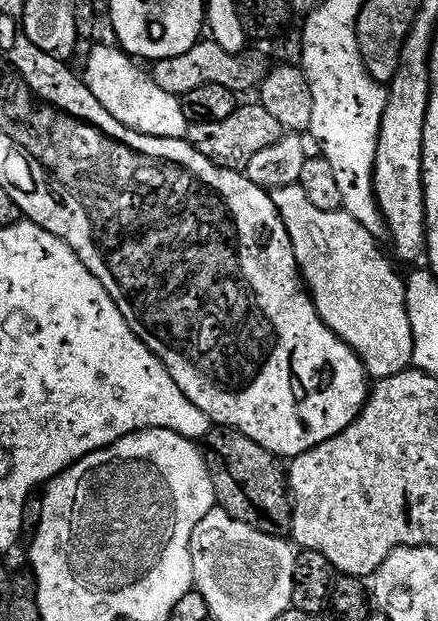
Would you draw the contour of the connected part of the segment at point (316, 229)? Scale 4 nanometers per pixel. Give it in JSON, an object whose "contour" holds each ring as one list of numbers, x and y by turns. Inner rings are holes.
{"contour":[[299,184,272,191,272,196,293,241,301,277,313,299,317,315,359,355,370,379,384,380,401,373,410,365,413,356,412,327,405,307,405,282,385,259,379,238,341,208,321,211,311,204,308,194]]}

